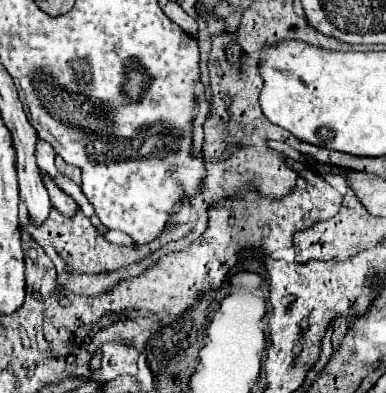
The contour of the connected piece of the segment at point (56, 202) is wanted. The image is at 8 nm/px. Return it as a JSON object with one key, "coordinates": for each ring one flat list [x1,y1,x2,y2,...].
{"coordinates":[[43,179,43,181,45,181,45,185,47,185,49,197,51,197,51,205,53,205,55,209,59,209,63,215,73,215,75,209,77,209,77,203,75,203,69,195,65,195,51,179]]}

